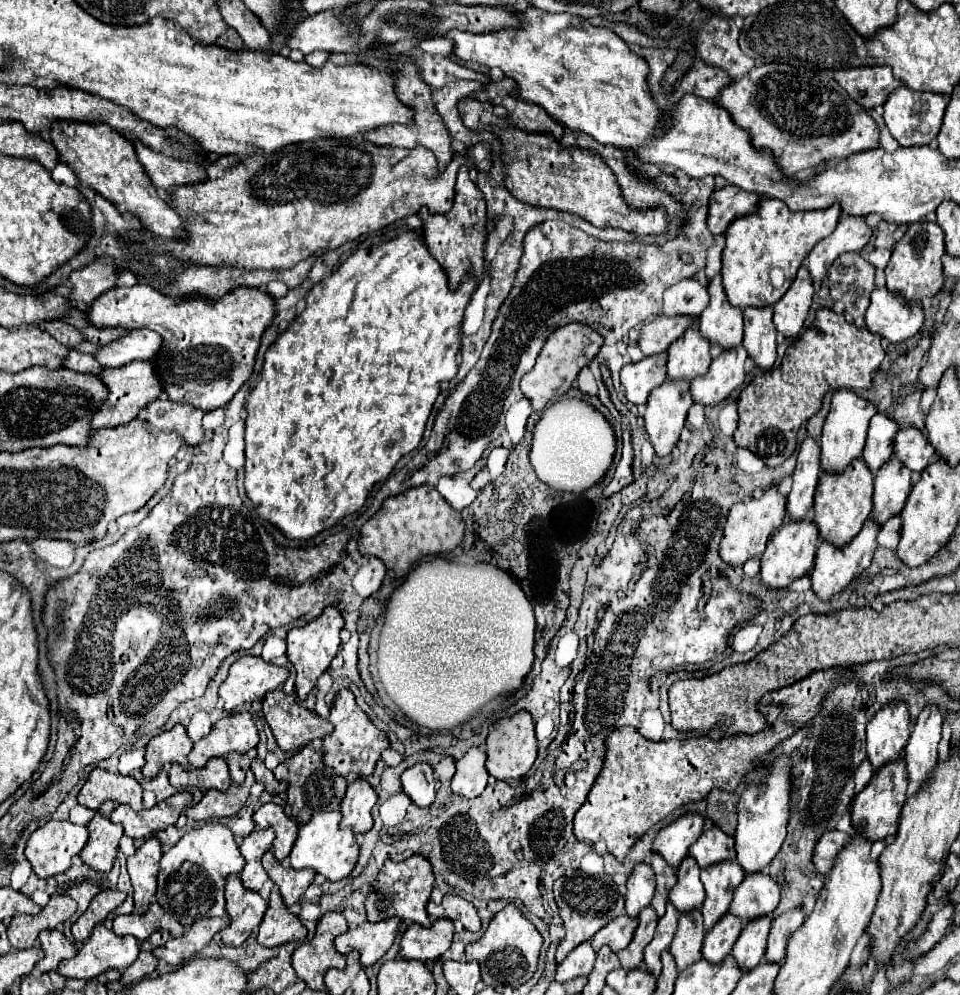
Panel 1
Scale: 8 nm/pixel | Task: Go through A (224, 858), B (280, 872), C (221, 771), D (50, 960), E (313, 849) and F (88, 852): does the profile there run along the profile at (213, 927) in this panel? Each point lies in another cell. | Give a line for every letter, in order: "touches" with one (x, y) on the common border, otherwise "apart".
A: touches (205, 918)
B: apart
C: apart
D: apart
E: apart
F: apart

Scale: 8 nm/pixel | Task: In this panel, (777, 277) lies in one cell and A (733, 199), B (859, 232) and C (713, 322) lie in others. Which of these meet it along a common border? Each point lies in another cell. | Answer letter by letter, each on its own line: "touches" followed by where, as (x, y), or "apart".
A: touches (743, 216)
B: touches (821, 240)
C: touches (726, 295)

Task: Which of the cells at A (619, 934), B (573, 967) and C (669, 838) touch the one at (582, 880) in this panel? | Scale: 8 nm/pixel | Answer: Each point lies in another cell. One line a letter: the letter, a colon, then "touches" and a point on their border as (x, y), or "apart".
A: touches (605, 924)
B: touches (573, 950)
C: apart

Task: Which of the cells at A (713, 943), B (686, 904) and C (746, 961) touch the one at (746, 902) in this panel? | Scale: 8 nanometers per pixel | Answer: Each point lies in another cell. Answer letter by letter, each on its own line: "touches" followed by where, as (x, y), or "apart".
A: touches (737, 916)
B: apart
C: touches (757, 918)

